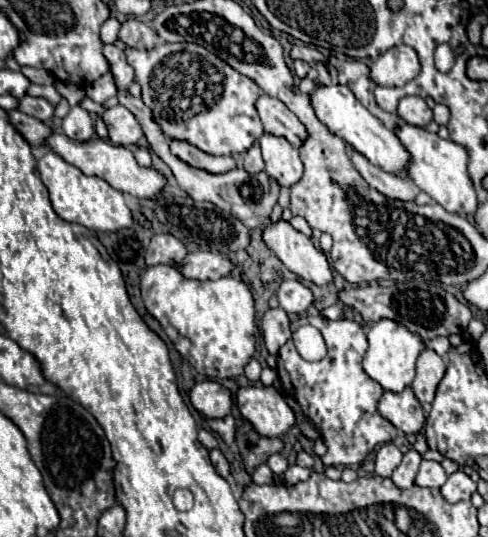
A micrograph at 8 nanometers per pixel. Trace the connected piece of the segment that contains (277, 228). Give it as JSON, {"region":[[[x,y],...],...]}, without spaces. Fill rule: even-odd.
{"region":[[[279,219],[269,221],[261,233],[265,245],[281,259],[281,263],[305,281],[327,285],[333,279],[331,265],[323,251],[315,249],[313,241],[291,227],[291,223]]]}

